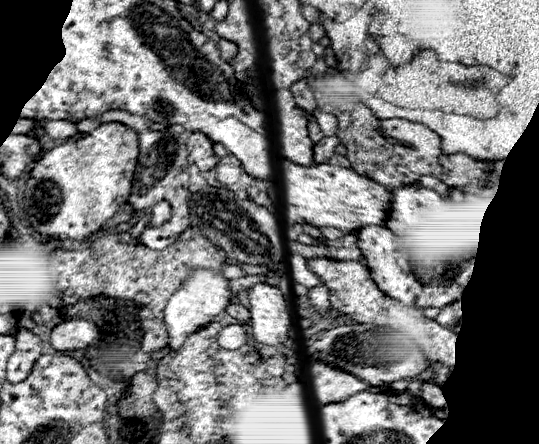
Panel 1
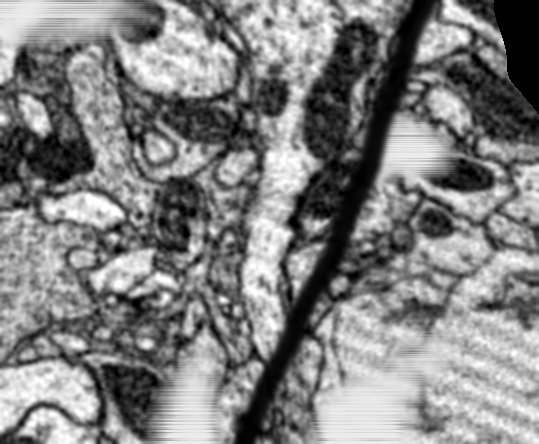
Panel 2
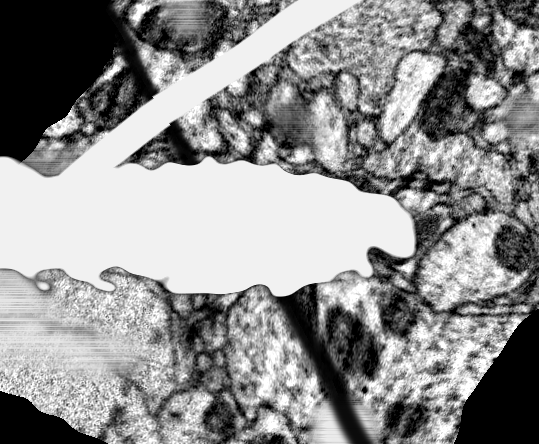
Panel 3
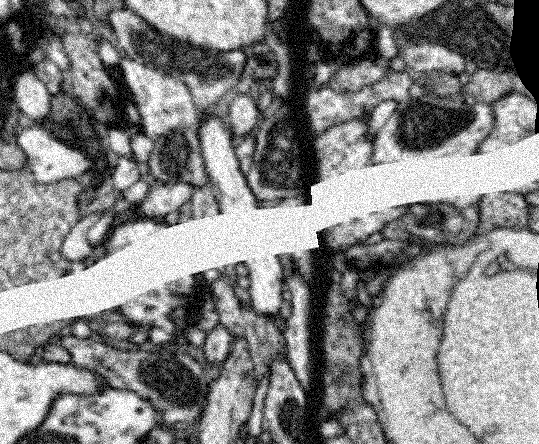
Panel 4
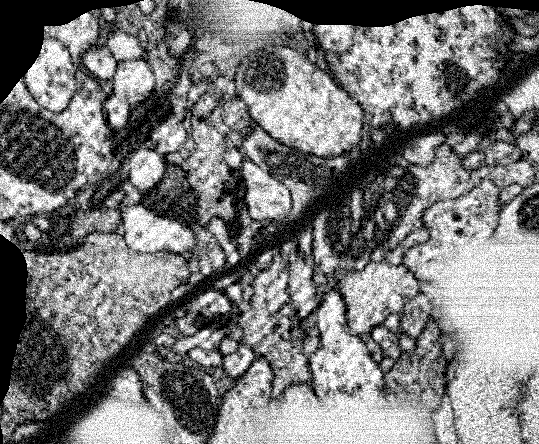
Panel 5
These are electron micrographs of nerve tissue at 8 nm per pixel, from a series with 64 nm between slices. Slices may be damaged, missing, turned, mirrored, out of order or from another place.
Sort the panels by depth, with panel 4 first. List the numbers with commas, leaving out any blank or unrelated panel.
4, 5, 3, 2, 1

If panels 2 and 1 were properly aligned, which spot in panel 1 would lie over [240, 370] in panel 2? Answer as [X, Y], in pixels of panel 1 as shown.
[374, 256]

